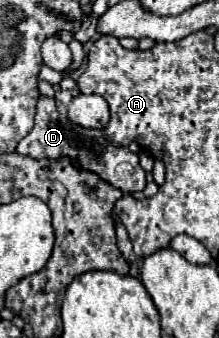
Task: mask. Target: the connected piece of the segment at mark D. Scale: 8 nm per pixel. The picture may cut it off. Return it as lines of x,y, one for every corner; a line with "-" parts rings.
41,96
37,100
37,114
35,114
35,126
33,130
19,142
17,152
23,156
31,156
35,160
47,158
47,160
59,160
59,158
69,158
75,166
81,170
97,174
101,180
109,182
113,188
131,194
137,190
145,188
145,170
139,166
139,156
133,154
125,146
115,146
107,142
107,136
103,130
97,128
83,128
73,124
63,116
63,112
57,108
53,98

